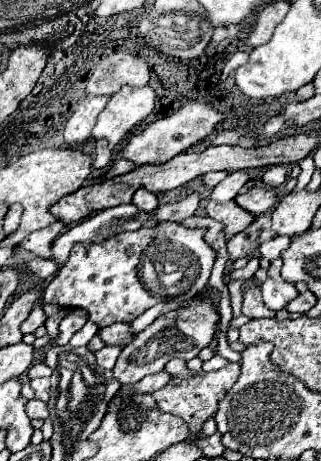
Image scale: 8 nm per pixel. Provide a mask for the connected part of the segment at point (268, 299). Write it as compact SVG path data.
M281 258L271 260L271 266L267 270L267 280L261 284L263 288L263 302L271 310L281 310L285 308L287 302L291 302L297 294L295 286L291 282L285 282L279 274L281 270Z

